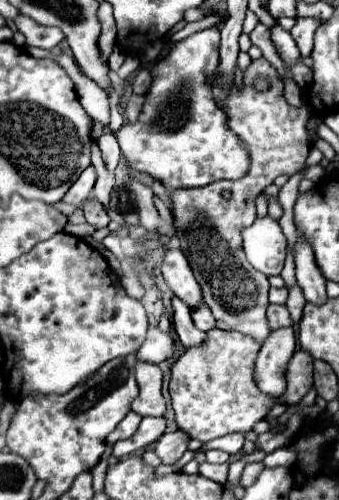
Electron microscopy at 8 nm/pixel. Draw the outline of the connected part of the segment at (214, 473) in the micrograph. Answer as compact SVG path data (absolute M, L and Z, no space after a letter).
M201 463L199 465L199 473L211 481L217 481L217 483L225 483L227 481L227 469L229 469L229 463L225 465L211 465L211 463Z

